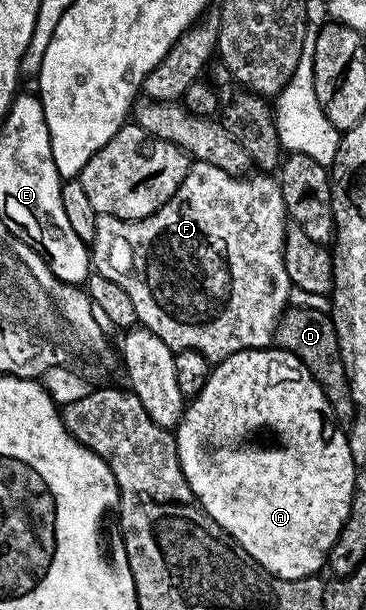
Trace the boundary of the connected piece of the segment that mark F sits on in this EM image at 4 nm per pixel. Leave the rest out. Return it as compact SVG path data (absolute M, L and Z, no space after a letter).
M192 162L185 181L181 181L177 193L173 193L173 197L169 197L169 201L165 201L165 205L161 205L157 213L144 219L118 219L112 215L99 216L95 239L89 245L94 274L109 277L109 281L117 281L117 285L121 285L121 289L129 293L129 298L133 301L133 309L137 309L138 322L147 330L157 333L157 337L161 337L161 341L165 341L165 345L169 345L169 349L173 352L196 351L206 359L218 361L227 359L238 351L258 351L272 346L276 322L279 316L287 310L293 290L283 256L283 246L287 244L289 220L285 201L281 197L278 178L267 173L254 174L240 177L225 173L225 169L217 169L217 165Z

